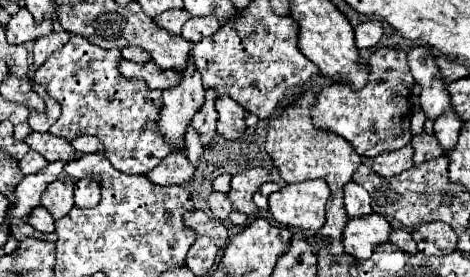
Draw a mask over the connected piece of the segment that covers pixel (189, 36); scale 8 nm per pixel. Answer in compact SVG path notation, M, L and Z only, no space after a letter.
M208 16L208 18L190 18L186 20L184 28L182 28L182 38L188 40L188 42L198 42L206 36L212 36L216 34L220 28L220 22L214 20L214 16Z

